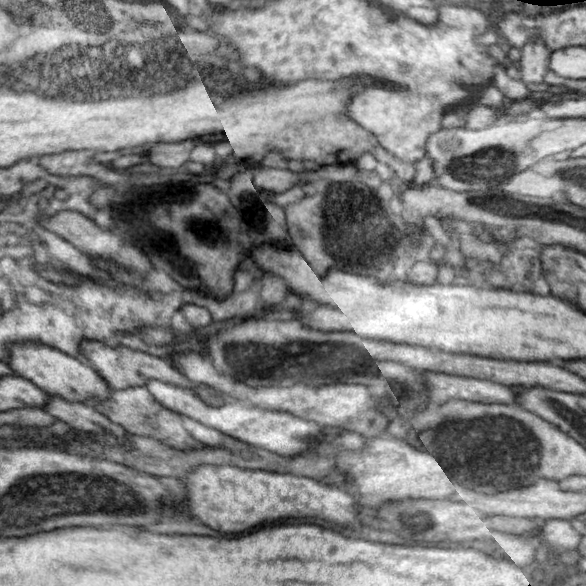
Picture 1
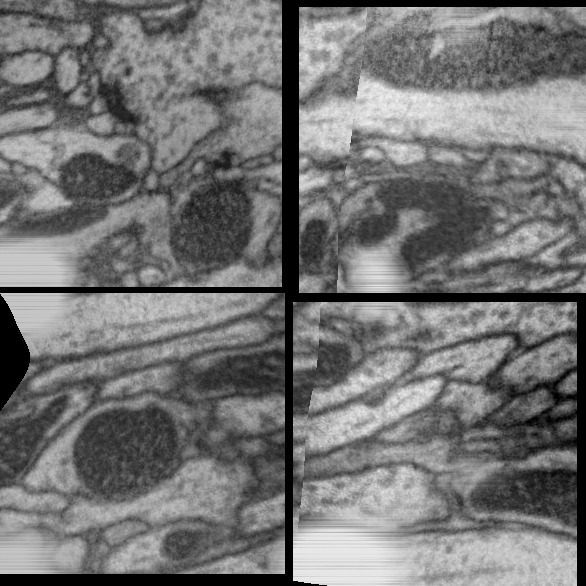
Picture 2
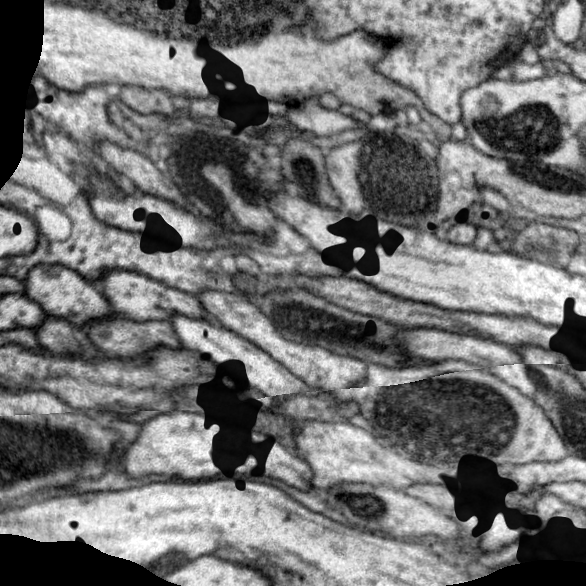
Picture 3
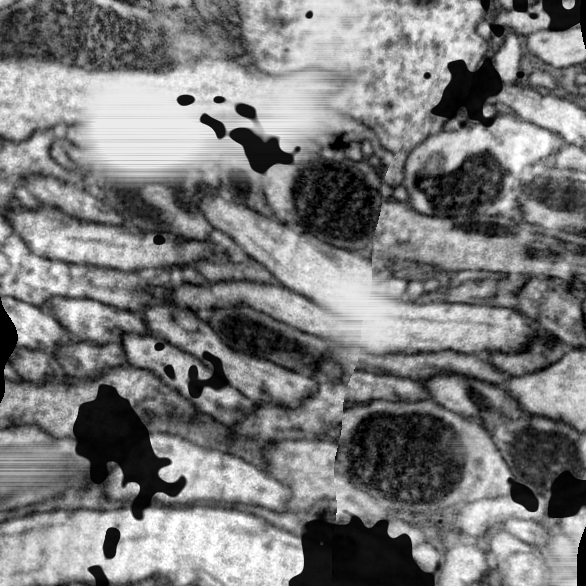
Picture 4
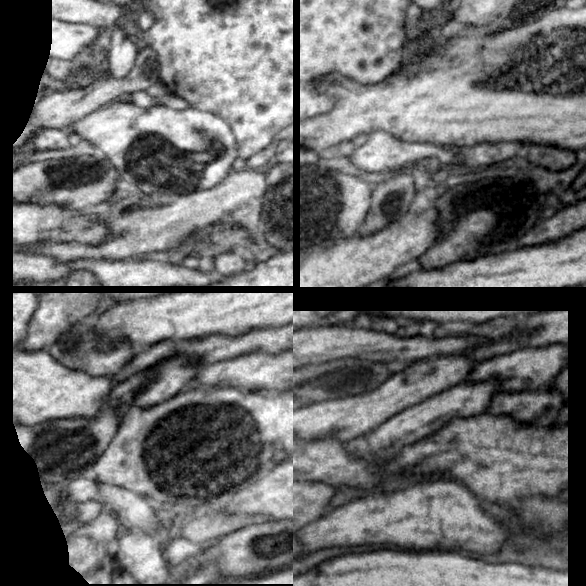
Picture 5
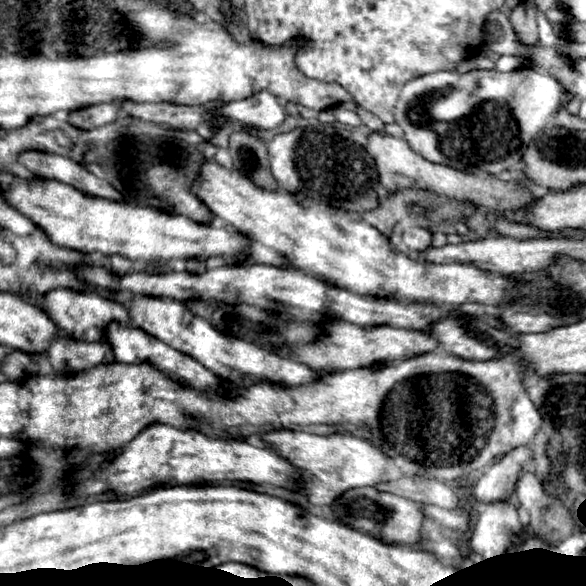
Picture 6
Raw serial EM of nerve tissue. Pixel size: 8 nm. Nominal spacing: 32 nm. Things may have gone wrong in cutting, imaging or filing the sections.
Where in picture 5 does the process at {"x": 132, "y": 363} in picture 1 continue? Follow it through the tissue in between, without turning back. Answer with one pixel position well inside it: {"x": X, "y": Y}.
{"x": 529, "y": 369}

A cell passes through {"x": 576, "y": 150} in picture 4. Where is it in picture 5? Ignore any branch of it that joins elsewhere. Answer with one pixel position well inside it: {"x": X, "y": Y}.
{"x": 50, "y": 139}

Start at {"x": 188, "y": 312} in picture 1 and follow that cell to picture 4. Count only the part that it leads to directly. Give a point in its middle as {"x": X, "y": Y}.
{"x": 188, "y": 276}

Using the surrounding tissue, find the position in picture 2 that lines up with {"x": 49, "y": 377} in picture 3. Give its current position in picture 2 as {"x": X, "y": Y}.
{"x": 539, "y": 436}

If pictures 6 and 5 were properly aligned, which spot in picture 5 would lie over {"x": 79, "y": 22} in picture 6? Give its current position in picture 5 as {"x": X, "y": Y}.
{"x": 559, "y": 59}

